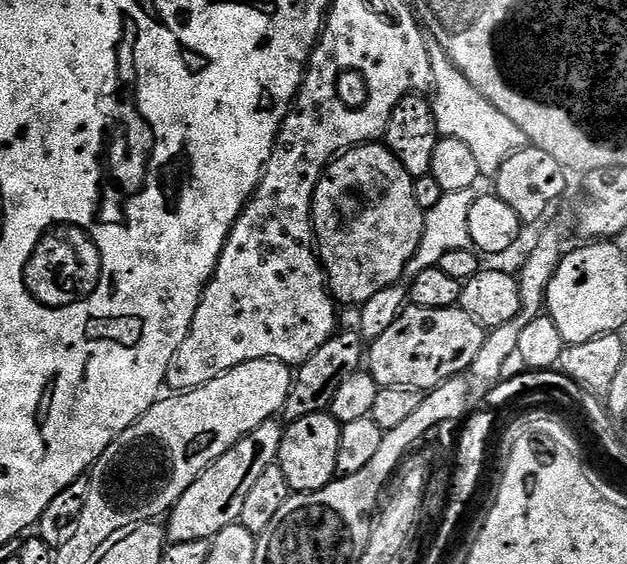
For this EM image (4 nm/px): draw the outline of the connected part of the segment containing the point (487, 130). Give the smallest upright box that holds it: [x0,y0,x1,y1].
[432,67,526,178]

